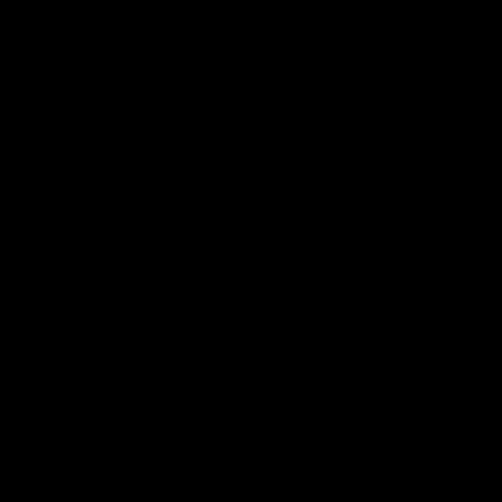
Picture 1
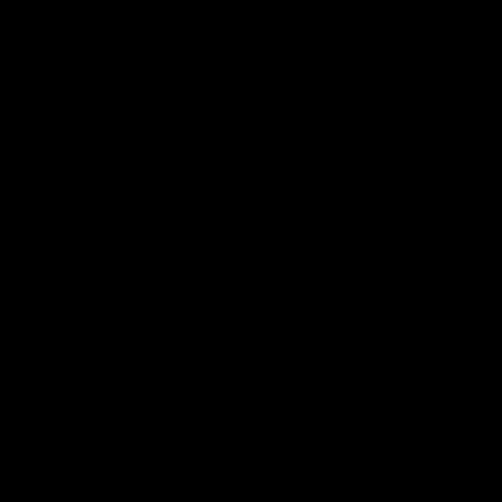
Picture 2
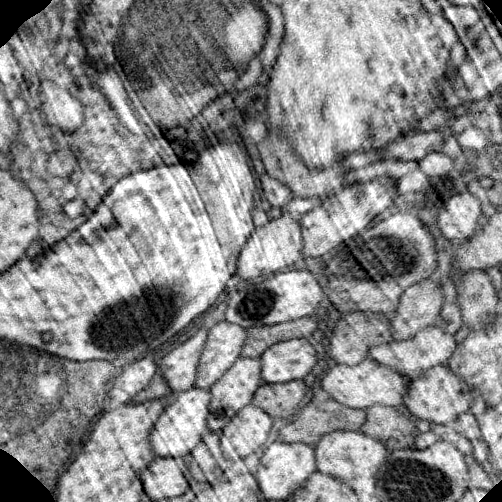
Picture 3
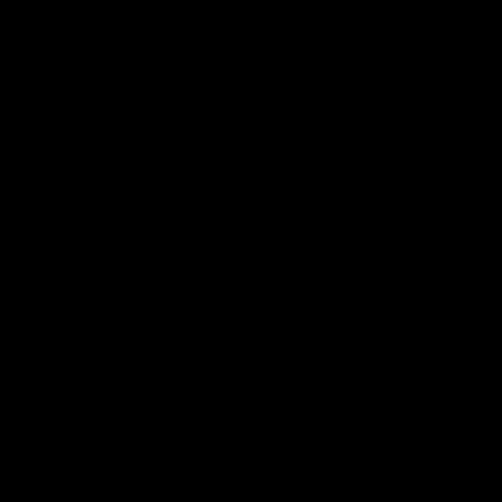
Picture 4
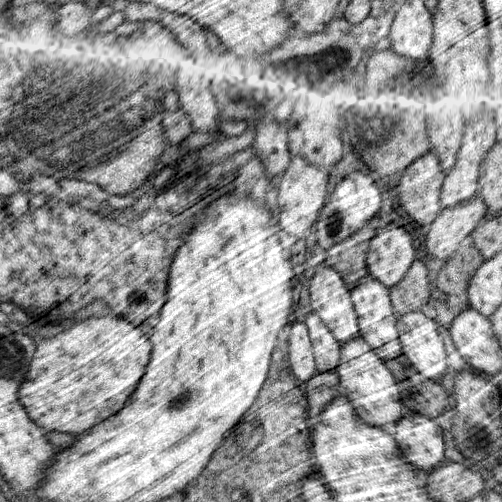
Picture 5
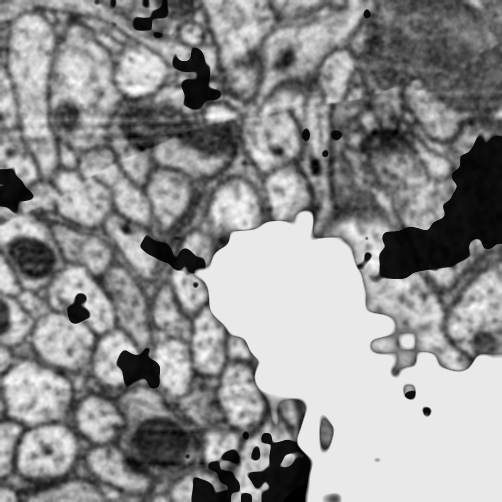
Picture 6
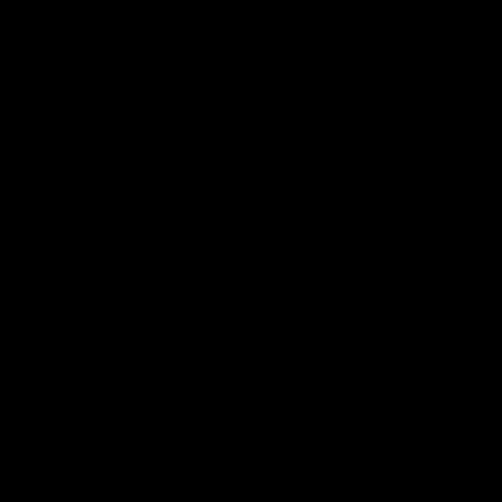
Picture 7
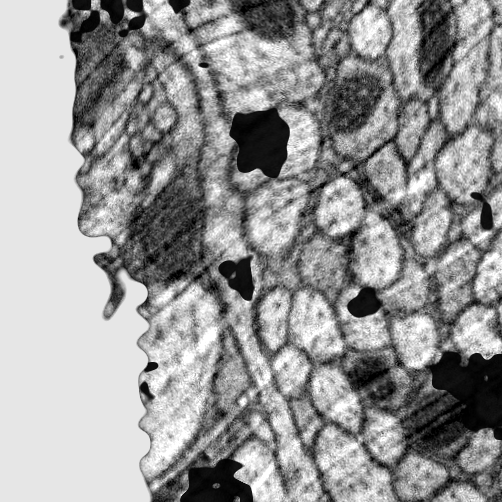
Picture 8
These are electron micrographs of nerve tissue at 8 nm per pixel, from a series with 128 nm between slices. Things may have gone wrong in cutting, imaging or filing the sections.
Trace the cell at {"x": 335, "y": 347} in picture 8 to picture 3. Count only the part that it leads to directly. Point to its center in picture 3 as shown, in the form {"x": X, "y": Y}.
{"x": 224, "y": 342}

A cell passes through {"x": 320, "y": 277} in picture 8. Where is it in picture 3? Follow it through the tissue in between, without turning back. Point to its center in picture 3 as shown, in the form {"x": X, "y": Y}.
{"x": 259, "y": 339}

